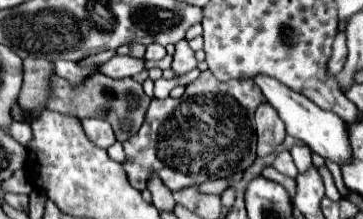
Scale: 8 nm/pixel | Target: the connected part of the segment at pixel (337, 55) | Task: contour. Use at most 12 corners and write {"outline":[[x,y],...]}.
{"outline":[[336,35],[330,73],[340,73],[346,63],[346,35]]}

